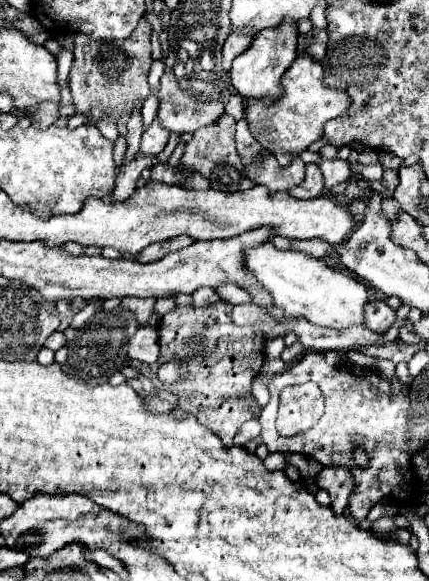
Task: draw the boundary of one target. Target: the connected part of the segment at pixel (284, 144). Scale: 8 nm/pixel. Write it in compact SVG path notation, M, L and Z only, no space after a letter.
M299 55L281 77L281 95L277 99L245 99L245 119L253 137L277 157L279 165L289 165L313 141L321 139L323 125L329 119L341 117L349 109L347 95L323 85L323 67L311 55Z

